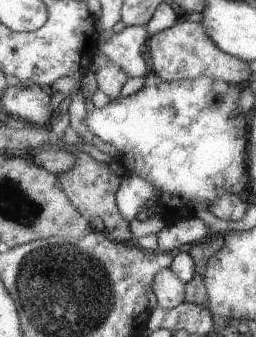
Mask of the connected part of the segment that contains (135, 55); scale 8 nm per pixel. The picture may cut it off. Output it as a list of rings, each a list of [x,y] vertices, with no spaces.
[[[146,25],[126,26],[121,33],[115,30],[108,40],[101,43],[98,53],[103,52],[127,76],[143,77],[147,75],[147,65],[141,55],[141,47],[147,37]]]

